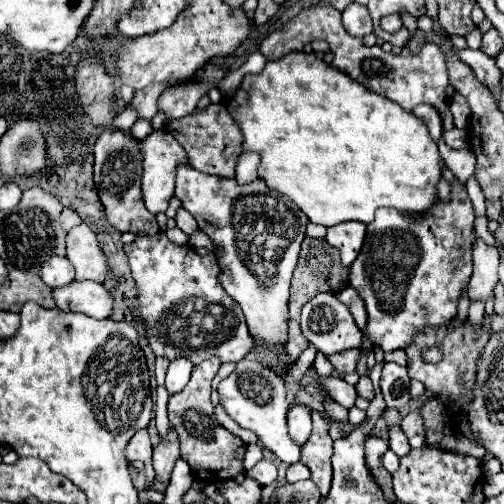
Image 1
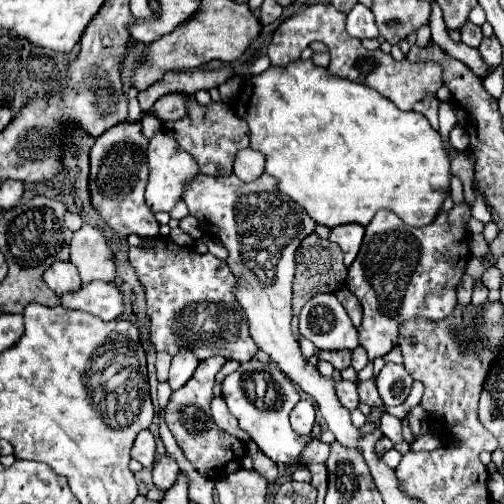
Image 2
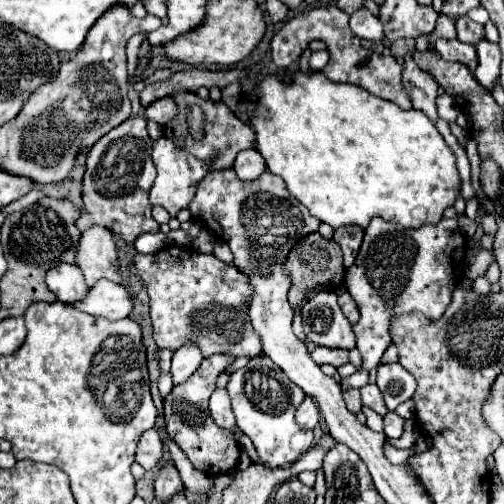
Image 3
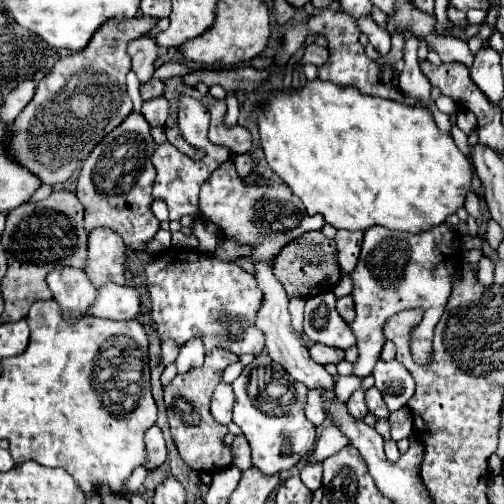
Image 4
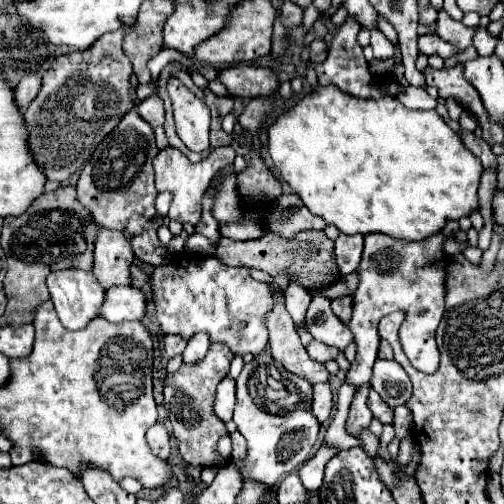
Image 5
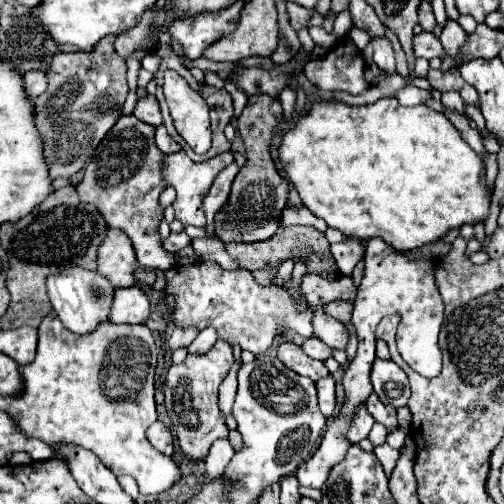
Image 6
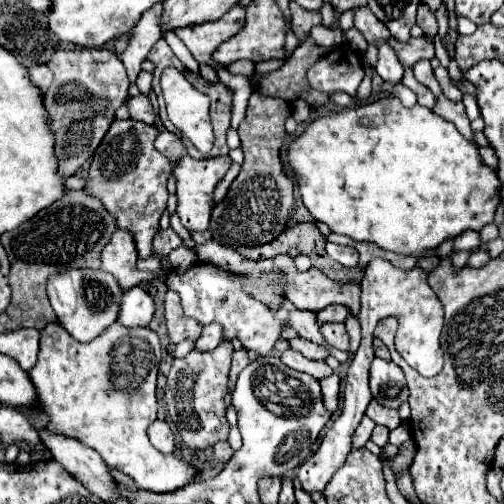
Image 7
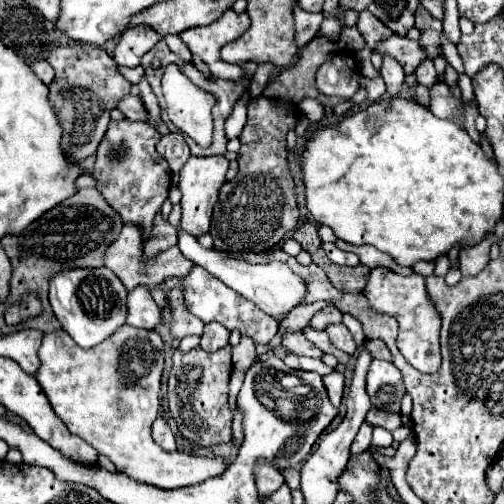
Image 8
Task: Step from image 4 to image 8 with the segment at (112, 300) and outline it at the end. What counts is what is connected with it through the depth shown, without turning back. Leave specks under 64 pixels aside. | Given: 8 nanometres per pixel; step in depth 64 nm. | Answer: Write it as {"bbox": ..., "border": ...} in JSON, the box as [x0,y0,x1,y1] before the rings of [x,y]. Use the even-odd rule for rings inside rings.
{"bbox":[126,286,160,330],"border":[[[138,286],[132,292],[128,292],[126,306],[128,306],[126,324],[146,330],[152,330],[156,324],[160,324],[160,308],[144,286]]]}

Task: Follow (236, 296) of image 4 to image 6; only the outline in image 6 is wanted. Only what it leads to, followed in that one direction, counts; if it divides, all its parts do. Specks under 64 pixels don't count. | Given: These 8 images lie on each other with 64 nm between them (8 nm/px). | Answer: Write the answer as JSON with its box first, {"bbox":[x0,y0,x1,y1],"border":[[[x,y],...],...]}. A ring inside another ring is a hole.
{"bbox":[160,260,312,356],"border":[[[198,260],[186,266],[174,266],[164,272],[166,288],[160,300],[162,318],[166,324],[174,324],[178,328],[206,328],[212,326],[220,340],[230,346],[240,344],[242,350],[252,352],[254,356],[264,354],[276,336],[276,326],[286,326],[288,330],[312,338],[312,310],[298,310],[292,304],[292,298],[286,290],[278,286],[262,286],[254,280],[254,276],[244,270],[224,270],[216,262]],[[166,298],[174,298],[174,306],[170,310]]]}

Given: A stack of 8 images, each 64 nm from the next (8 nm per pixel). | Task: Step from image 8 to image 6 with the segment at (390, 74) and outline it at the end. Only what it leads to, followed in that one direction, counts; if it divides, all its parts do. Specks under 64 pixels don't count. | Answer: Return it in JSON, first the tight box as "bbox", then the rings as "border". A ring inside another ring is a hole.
{"bbox":[372,36,394,74],"border":[[[380,36],[380,38],[372,38],[372,46],[374,46],[374,62],[388,74],[394,74],[394,52],[392,52],[392,44],[388,38]]]}

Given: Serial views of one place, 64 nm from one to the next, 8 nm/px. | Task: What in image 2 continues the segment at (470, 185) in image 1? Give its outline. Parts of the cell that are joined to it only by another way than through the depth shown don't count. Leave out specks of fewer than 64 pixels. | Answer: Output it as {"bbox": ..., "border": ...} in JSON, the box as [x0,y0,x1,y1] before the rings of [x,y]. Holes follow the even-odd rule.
{"bbox":[472,190,492,222],"border":[[[474,190],[474,204],[472,204],[472,216],[476,218],[476,220],[480,220],[480,222],[490,222],[492,220],[492,216],[490,216],[490,212],[488,212],[488,208],[486,208],[486,204],[484,204],[484,198]]]}

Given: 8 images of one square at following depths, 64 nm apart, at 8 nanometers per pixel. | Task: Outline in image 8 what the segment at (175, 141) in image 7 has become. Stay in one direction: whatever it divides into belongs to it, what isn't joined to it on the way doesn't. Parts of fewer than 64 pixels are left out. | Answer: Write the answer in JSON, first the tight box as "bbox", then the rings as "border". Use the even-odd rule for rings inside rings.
{"bbox":[156,133,191,173],"border":[[[179,133],[162,136],[156,148],[159,154],[164,154],[172,173],[179,173],[191,156],[188,145]]]}

